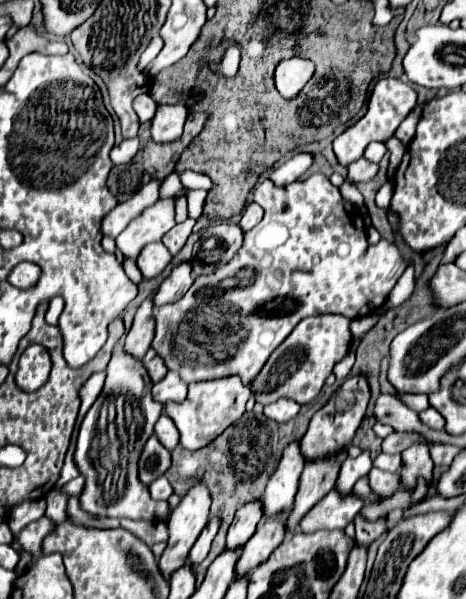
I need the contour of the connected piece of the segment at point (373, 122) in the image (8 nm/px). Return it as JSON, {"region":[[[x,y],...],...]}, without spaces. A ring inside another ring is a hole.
{"region":[[[389,77],[379,79],[371,91],[367,113],[355,125],[351,125],[341,135],[337,135],[333,141],[333,151],[339,159],[339,163],[347,167],[349,163],[363,157],[363,151],[371,141],[383,141],[385,143],[389,137],[393,137],[397,127],[401,125],[401,121],[411,113],[411,109],[415,105],[417,105],[417,93],[409,83],[405,83],[401,79],[389,79]]]}

